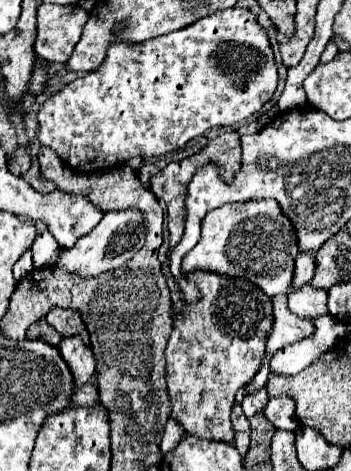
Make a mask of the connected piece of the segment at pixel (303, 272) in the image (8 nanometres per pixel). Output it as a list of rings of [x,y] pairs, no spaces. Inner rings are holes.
[[[299,253],[295,259],[295,275],[293,275],[293,283],[291,289],[301,289],[303,285],[307,285],[313,277],[315,271],[315,259],[309,253]]]

